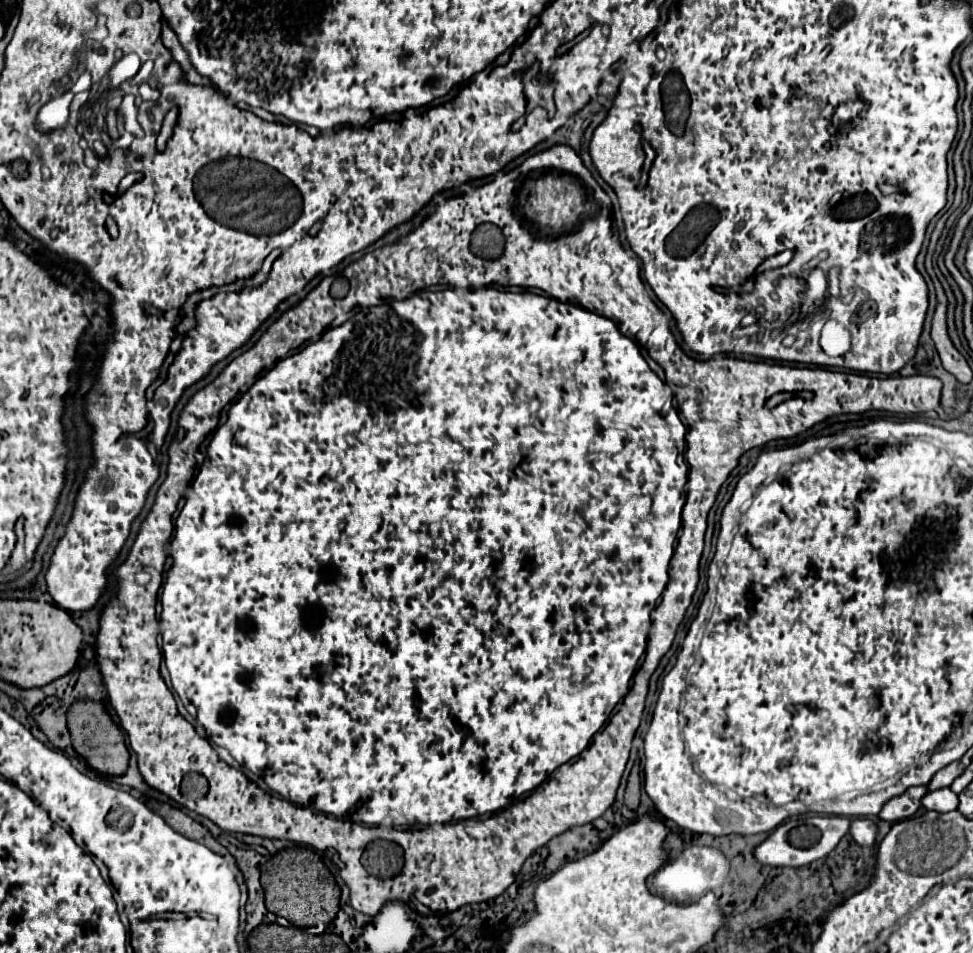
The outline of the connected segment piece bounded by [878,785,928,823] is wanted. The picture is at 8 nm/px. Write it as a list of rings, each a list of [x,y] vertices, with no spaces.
[[[924,785],[912,787],[912,789],[908,789],[904,795],[896,797],[896,799],[890,799],[890,801],[884,805],[884,809],[880,811],[878,817],[884,819],[884,821],[890,821],[890,823],[908,819],[908,817],[912,817],[912,815],[920,809],[920,799],[922,799],[926,793],[928,793],[928,787],[924,787]]]

